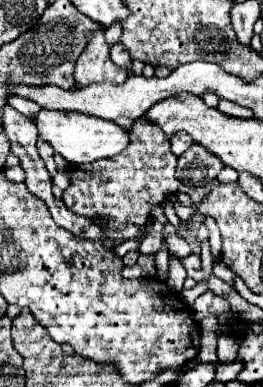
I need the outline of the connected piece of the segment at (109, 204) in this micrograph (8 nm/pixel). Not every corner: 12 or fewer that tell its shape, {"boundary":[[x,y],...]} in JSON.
{"boundary":[[134,120],[118,156],[66,170],[62,200],[102,228],[138,224],[174,192],[198,208],[156,124]]}

